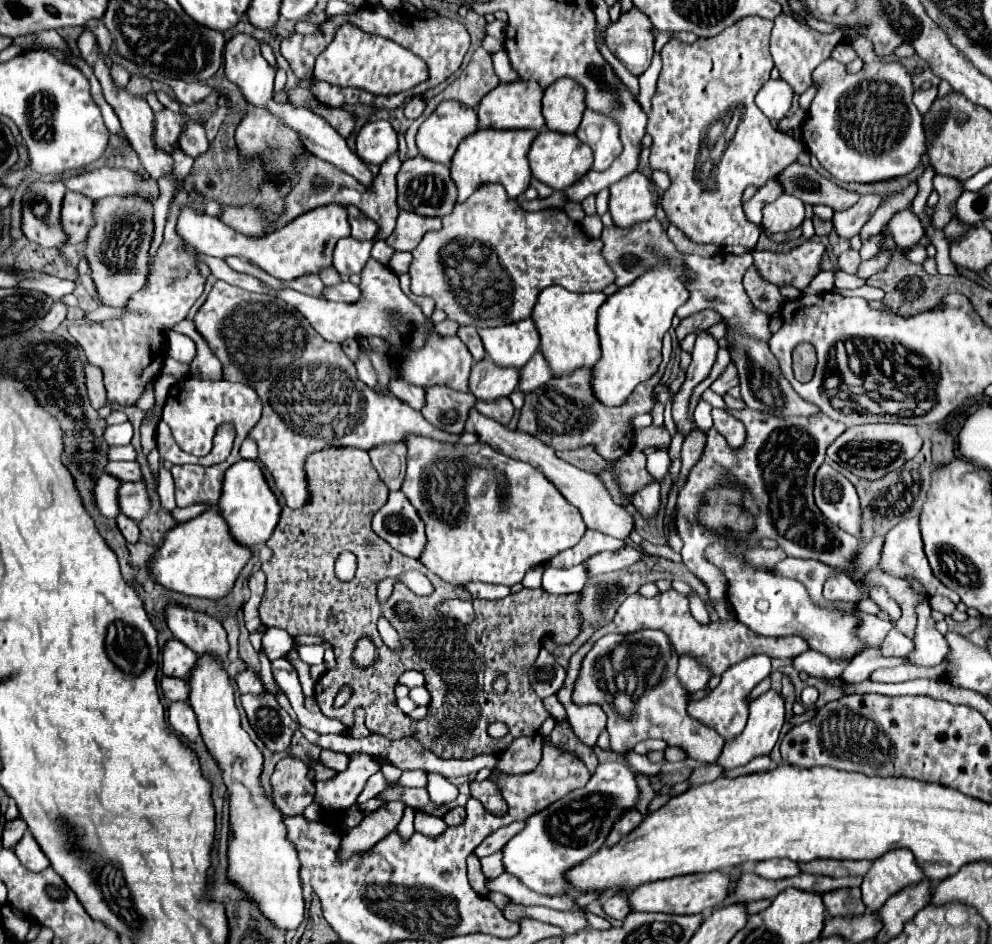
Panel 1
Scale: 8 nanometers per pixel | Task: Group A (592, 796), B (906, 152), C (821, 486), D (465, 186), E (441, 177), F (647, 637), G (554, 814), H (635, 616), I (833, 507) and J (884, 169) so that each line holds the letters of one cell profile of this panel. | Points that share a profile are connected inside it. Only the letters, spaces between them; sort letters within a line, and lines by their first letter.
A G
B J
C I
D
E
F
H

